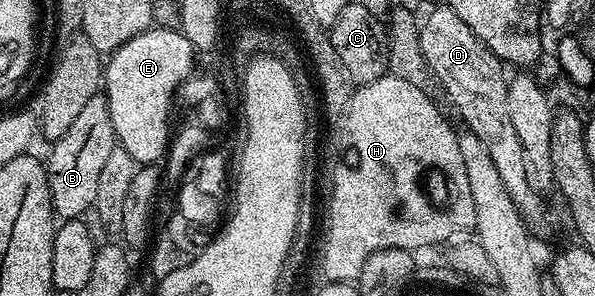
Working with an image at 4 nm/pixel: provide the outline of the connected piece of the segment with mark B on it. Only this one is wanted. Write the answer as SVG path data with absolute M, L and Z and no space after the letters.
M103 93L96 94L82 107L82 112L78 112L78 117L66 132L62 132L60 139L51 143L52 151L46 157L52 209L57 219L80 218L88 209L95 207L98 176L117 144L114 124L110 124L108 102Z

